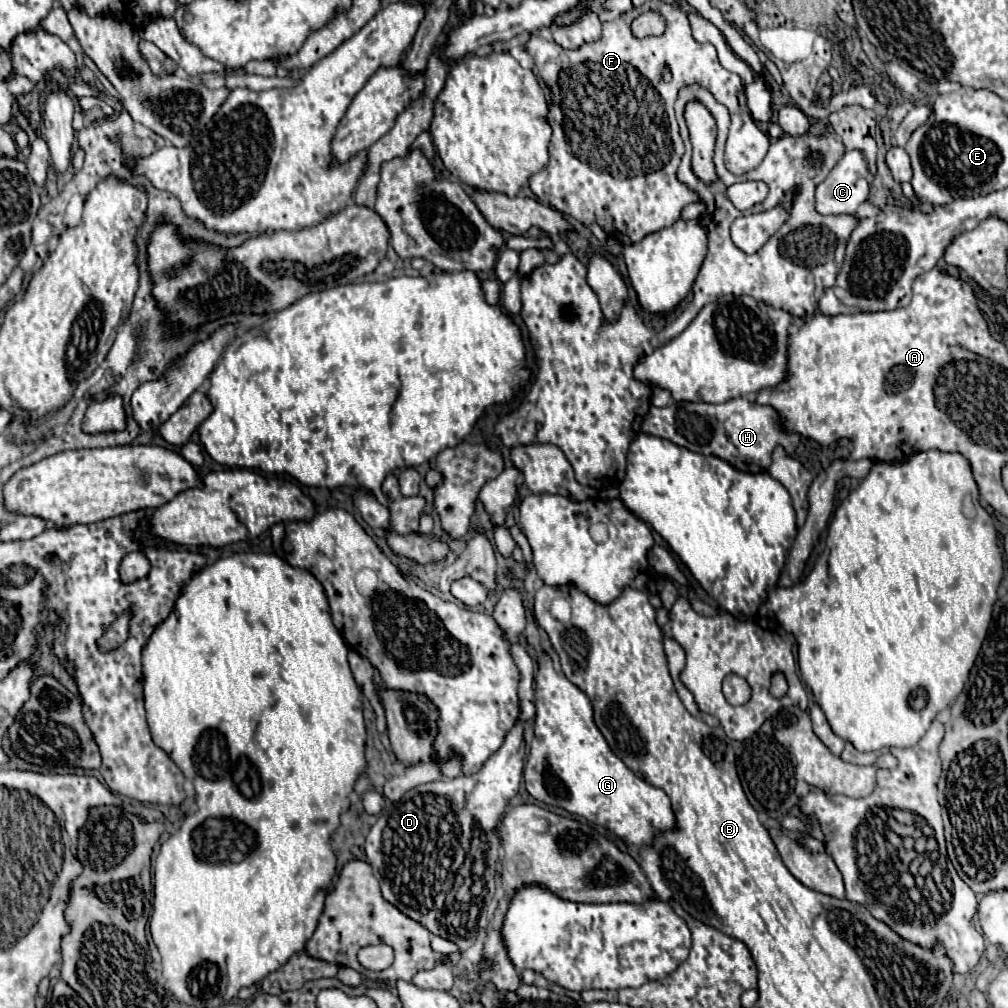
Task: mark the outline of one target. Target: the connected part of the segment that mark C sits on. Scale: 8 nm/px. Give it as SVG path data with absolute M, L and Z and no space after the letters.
M846 151L828 177L816 187L816 211L852 215L868 197L868 167L860 151Z

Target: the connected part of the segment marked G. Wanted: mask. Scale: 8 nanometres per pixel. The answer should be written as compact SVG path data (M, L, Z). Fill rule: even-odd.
M546 651L538 653L534 741L524 765L524 785L534 799L604 825L638 849L650 845L656 831L674 827L668 795L634 775L634 771L610 751L594 723L590 699L564 675L554 671Z

